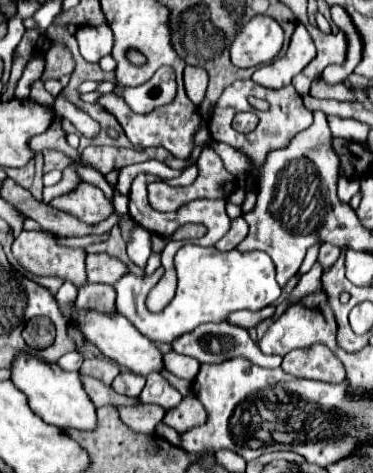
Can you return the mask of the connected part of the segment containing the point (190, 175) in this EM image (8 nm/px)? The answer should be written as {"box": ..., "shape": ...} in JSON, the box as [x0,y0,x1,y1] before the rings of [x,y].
{"box":[167,165,198,186],"shape":[[[195,165],[195,168],[194,167],[186,168],[181,172],[179,177],[170,179],[167,182],[169,183],[169,185],[172,186],[178,184],[178,182],[181,182],[181,186],[187,186],[194,182],[197,175],[198,169]]]}

